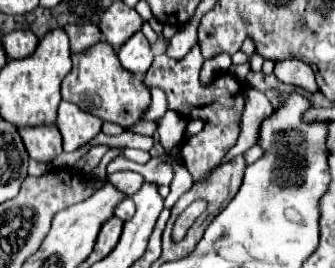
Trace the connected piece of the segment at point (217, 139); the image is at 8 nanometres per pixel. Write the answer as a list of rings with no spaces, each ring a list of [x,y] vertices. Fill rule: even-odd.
[[[196,42],[196,46],[182,60],[156,56],[144,80],[148,88],[160,86],[166,92],[170,110],[176,110],[186,118],[202,118],[206,122],[202,132],[198,132],[196,136],[190,136],[180,146],[182,160],[186,162],[186,168],[194,174],[196,182],[202,182],[224,160],[226,152],[236,144],[240,136],[240,118],[244,112],[244,96],[240,88],[242,84],[230,74],[216,78],[210,84],[210,88],[200,86],[200,70],[204,61],[204,57],[200,54],[200,44]]]

